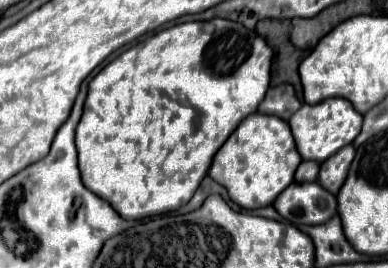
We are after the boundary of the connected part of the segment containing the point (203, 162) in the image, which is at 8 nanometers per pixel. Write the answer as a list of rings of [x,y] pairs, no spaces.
[[[225,19],[183,23],[183,25],[165,29],[161,33],[157,33],[155,37],[149,37],[143,43],[139,43],[139,45],[131,47],[129,51],[121,53],[107,67],[103,67],[93,77],[93,81],[89,83],[89,95],[85,99],[83,117],[79,121],[77,137],[75,137],[77,151],[79,151],[79,171],[81,171],[83,185],[89,191],[97,193],[101,199],[109,201],[123,219],[155,217],[155,215],[163,215],[163,213],[169,213],[169,211],[177,211],[179,207],[187,205],[189,199],[193,197],[193,193],[197,191],[199,183],[207,177],[215,153],[221,149],[221,145],[227,141],[227,137],[237,129],[237,125],[245,117],[255,113],[259,103],[263,101],[263,97],[269,89],[271,63],[273,63],[273,49],[267,45],[267,41],[261,35],[253,35],[253,39],[251,39],[251,31],[245,29],[245,25],[241,25],[237,21],[225,21]]]

